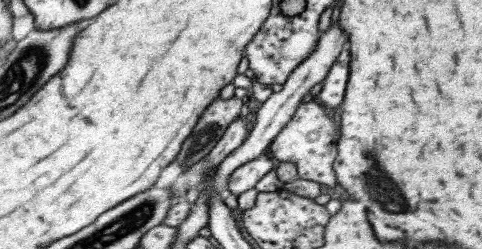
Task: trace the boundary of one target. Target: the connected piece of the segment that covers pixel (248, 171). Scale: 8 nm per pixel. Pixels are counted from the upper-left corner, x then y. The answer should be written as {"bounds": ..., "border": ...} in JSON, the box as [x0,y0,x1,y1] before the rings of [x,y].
{"bounds":[228,152,275,196],"border":[[[269,152],[263,153],[259,158],[237,168],[237,170],[229,176],[228,191],[235,194],[235,196],[239,196],[239,194],[255,188],[257,182],[259,182],[265,174],[269,174],[273,168],[275,168],[275,162],[273,162],[272,156]]]}

